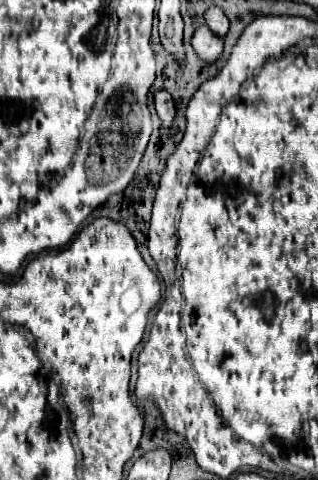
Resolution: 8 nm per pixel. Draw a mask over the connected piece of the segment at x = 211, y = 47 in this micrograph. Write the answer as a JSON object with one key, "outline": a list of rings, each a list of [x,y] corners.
{"outline":[[[199,26],[195,30],[195,34],[191,36],[191,46],[195,50],[195,54],[205,60],[205,62],[215,62],[221,52],[223,52],[223,42],[219,36],[215,36],[213,32],[209,32],[207,26]]]}

